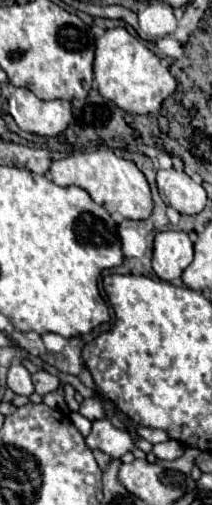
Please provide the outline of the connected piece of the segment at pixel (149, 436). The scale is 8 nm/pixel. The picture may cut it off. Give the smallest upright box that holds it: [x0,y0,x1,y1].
[129,421,169,443]

